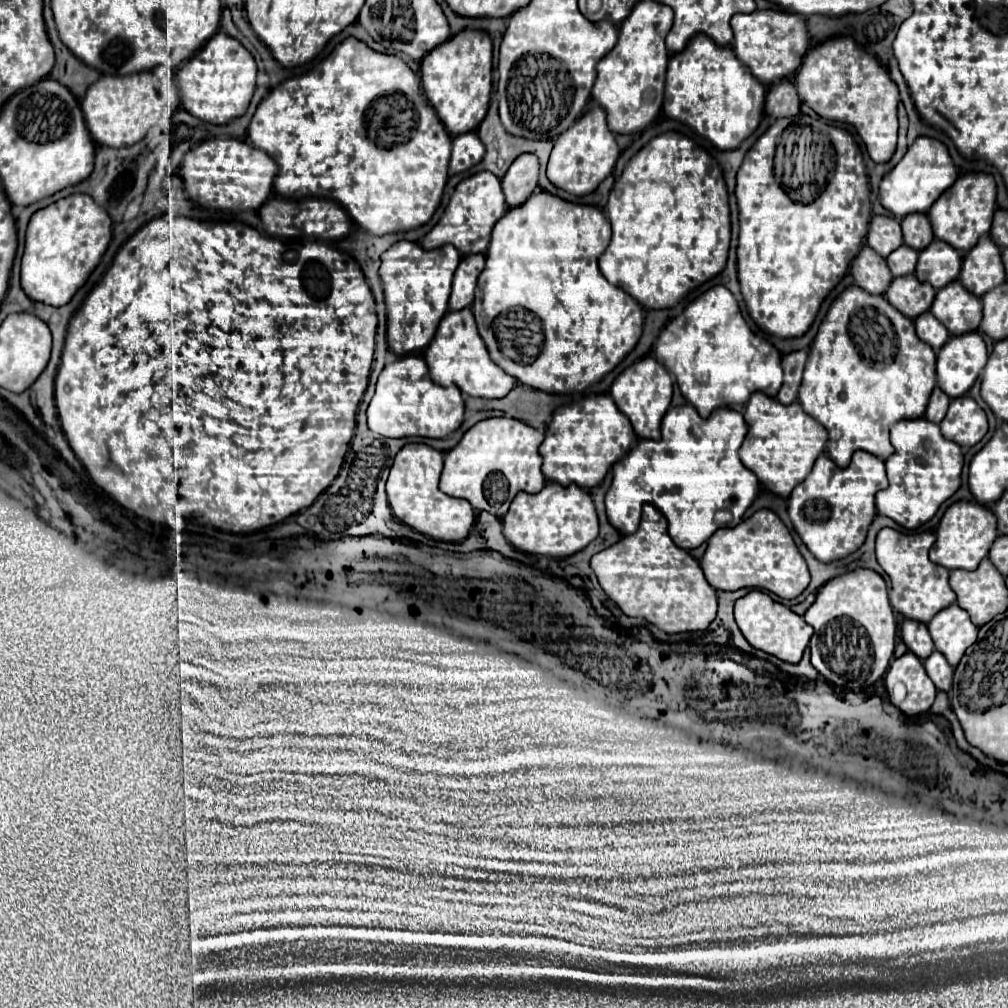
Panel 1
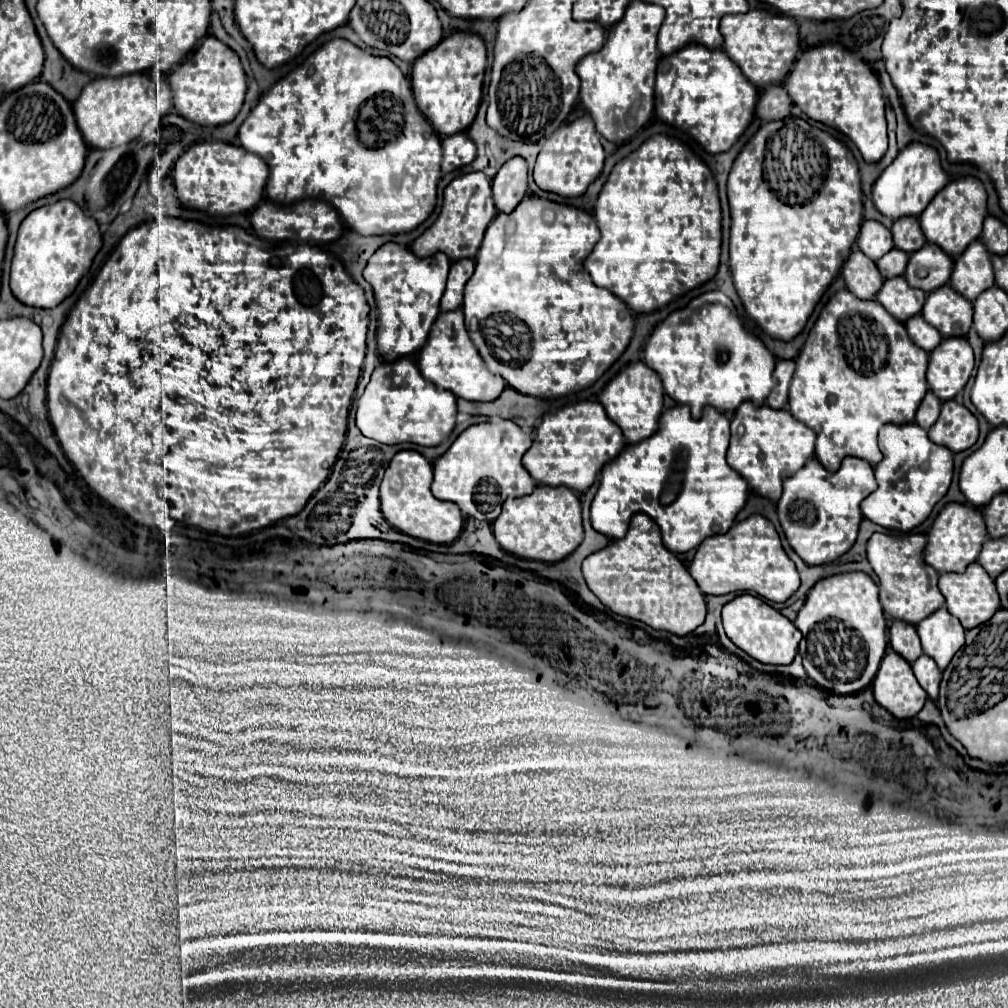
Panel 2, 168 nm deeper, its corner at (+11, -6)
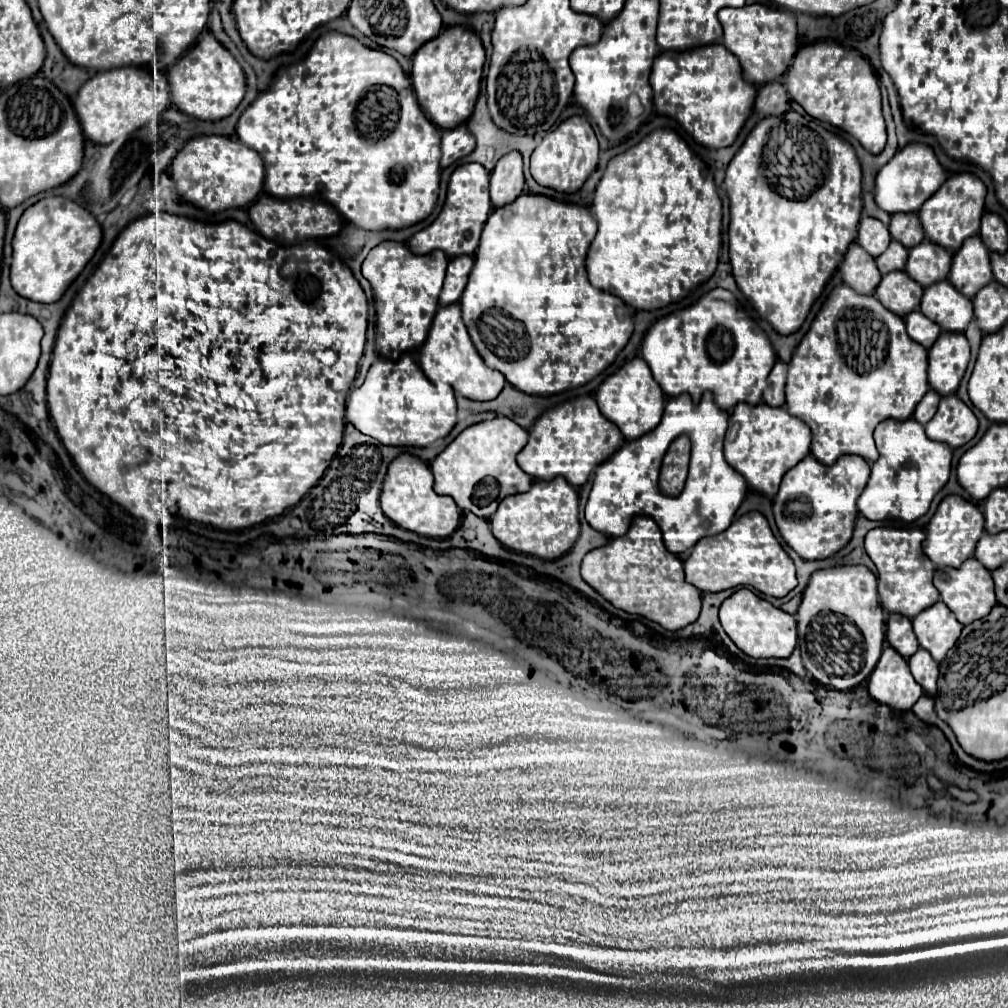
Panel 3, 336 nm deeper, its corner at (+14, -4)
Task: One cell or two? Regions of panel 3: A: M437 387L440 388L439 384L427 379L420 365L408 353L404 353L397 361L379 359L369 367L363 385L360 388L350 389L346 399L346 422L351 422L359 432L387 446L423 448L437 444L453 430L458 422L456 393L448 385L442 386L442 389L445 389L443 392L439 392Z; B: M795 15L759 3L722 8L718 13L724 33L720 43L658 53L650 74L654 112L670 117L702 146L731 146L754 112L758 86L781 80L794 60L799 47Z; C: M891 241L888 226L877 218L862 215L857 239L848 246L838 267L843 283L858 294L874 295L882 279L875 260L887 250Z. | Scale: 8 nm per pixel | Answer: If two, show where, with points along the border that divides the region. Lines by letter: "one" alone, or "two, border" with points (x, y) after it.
A: one
B: two, border (721, 41), (737, 58), (741, 75), (747, 81), (757, 86)
C: two, border (855, 241), (866, 251), (876, 258)

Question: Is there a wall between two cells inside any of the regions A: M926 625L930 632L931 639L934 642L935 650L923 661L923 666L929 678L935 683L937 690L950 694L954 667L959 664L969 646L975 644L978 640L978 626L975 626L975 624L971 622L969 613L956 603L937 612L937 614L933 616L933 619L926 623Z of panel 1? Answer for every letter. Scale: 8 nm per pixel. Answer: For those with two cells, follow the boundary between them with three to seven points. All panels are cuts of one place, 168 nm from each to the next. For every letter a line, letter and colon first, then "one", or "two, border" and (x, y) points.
A: two, border (935, 649), (945, 658), (954, 666)

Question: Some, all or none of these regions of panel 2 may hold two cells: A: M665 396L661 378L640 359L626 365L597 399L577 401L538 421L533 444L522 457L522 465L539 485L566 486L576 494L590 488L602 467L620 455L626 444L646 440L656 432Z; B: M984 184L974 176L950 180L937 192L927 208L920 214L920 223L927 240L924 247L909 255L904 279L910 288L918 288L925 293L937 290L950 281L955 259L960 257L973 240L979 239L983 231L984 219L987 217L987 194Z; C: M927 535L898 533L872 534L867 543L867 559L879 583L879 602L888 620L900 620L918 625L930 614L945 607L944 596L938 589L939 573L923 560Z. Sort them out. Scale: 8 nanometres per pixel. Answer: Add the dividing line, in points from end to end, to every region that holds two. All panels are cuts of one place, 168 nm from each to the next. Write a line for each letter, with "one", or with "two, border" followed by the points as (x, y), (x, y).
A: two, border (597, 399), (607, 416), (620, 429), (626, 443)
B: two, border (927, 243), (936, 243), (953, 260)
C: one

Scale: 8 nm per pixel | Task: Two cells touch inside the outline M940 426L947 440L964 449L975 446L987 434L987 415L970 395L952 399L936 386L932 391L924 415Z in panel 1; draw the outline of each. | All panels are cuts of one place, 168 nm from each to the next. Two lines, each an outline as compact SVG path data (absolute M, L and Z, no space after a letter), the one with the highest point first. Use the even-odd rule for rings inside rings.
M936 386L932 391L924 418L939 425L943 418L945 418L945 415L947 415L948 406L951 400L951 397L947 396L941 388Z
M970 395L950 401L947 415L938 425L947 440L964 449L975 446L987 434L987 415Z

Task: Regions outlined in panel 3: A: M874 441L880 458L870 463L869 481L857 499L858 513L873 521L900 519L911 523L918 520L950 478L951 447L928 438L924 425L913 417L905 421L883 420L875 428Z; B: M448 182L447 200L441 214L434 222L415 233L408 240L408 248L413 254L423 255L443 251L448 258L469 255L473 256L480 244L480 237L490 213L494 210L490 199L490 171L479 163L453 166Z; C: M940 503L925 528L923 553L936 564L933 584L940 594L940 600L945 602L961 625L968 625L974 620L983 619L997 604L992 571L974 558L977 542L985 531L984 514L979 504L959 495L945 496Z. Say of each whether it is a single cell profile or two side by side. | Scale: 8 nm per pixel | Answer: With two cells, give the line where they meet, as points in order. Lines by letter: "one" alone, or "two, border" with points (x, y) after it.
A: one
B: one
C: two, border (973, 557), (965, 559), (957, 567), (950, 567), (948, 565), (936, 567)

